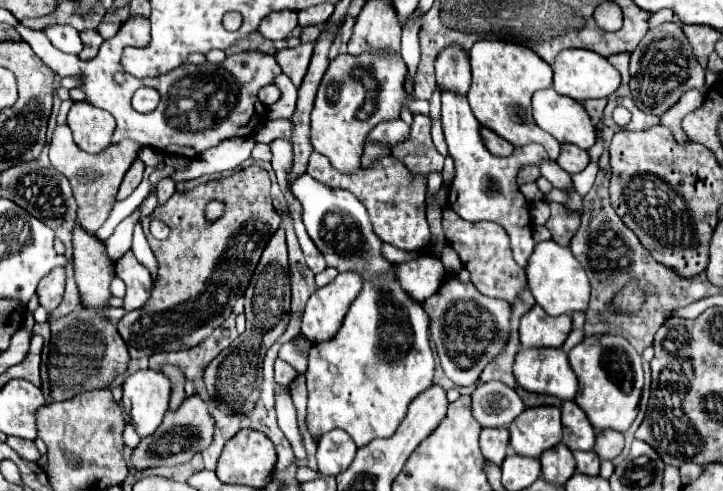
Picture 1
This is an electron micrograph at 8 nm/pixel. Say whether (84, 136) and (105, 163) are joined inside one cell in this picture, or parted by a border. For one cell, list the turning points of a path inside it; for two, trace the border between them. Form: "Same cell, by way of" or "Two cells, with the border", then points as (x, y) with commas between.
Two cells, with the border (65, 123), (71, 128), (75, 143), (85, 153), (90, 153), (91, 155), (101, 154), (112, 144)

